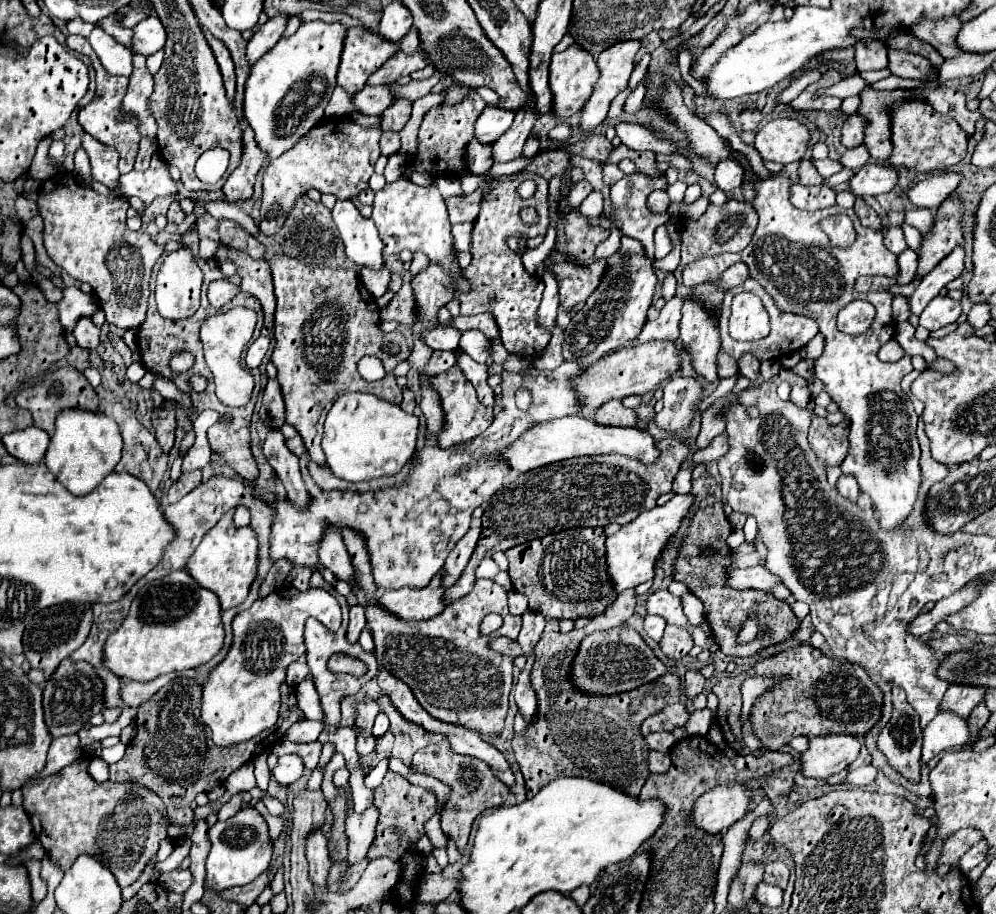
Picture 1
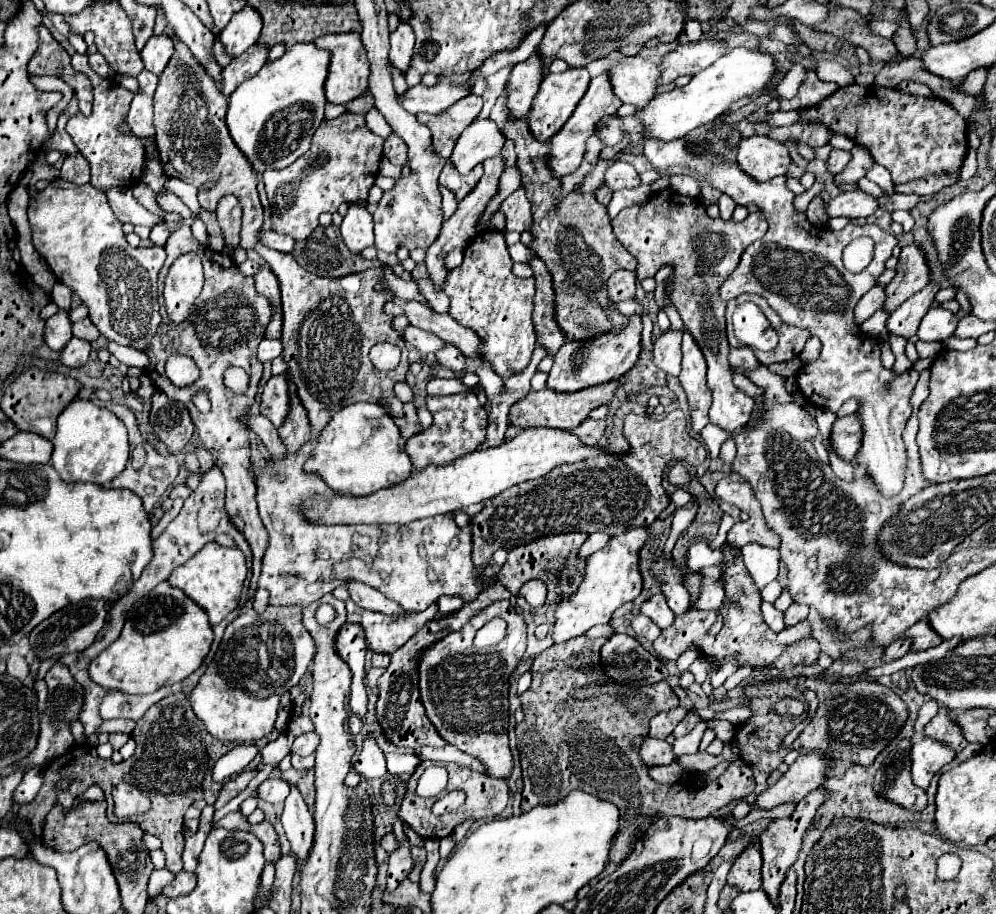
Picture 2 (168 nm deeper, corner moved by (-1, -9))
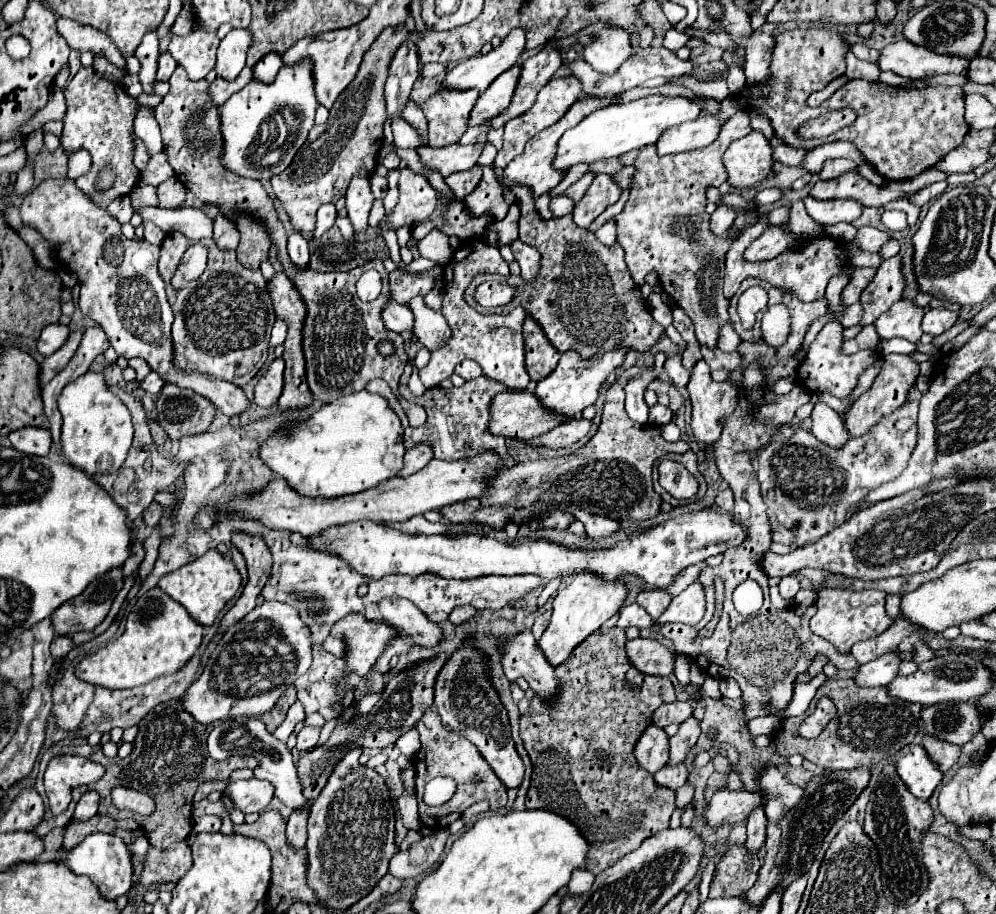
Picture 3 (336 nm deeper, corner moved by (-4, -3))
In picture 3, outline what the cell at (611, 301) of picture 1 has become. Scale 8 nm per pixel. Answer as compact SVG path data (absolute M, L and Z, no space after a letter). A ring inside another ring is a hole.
M568 350L560 356L560 362L558 362L556 370L552 374L548 374L548 378L542 378L538 382L534 394L552 412L562 414L566 418L574 418L578 412L582 412L586 406L590 406L598 400L600 388L604 386L608 376L614 374L622 366L626 354L628 354L628 350L610 350L610 352L604 352L604 354L596 354L596 358L584 360L584 358L580 358L580 354Z

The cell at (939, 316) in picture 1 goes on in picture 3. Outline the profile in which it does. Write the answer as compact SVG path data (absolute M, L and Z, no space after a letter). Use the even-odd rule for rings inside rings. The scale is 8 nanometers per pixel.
M943 307L931 308L924 314L922 330L930 336L940 336L942 332L950 330L958 320L958 312L950 312Z

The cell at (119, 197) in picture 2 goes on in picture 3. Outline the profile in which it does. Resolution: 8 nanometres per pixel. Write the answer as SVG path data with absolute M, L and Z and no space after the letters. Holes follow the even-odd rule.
M144 206L136 210L144 222L154 222L164 232L180 230L188 240L200 242L212 238L212 220L198 208L158 208L158 206Z

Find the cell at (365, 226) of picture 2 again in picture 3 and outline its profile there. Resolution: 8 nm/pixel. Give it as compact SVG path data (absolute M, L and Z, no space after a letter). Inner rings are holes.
M354 178L346 192L346 210L354 226L354 232L366 232L372 202L374 202L374 196L372 196L368 178Z

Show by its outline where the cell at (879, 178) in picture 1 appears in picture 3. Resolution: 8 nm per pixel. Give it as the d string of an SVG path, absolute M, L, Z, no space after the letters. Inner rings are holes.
M810 194L804 198L804 206L808 214L822 226L836 224L836 222L854 222L856 218L860 218L864 210L864 206L860 206L860 202L852 198L840 198L840 200L832 198L828 202L820 202Z

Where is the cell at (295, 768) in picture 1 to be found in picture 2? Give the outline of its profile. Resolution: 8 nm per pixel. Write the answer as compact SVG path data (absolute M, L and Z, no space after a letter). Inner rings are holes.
M269 778L257 786L257 798L269 804L283 802L287 794L289 794L289 782L283 778Z

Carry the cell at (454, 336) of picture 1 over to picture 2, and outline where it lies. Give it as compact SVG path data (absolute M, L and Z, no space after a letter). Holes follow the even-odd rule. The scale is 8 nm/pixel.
M407 326L407 328L403 330L403 340L409 342L409 344L413 344L423 356L435 354L437 348L445 346L445 342L443 342L441 338L437 338L437 336L431 334L431 332L425 332L425 330L417 328L417 326Z

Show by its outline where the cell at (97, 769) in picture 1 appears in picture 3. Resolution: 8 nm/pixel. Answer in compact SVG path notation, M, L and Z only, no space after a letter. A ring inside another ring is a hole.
M88 790L80 796L78 804L76 804L76 812L74 818L76 820L88 820L98 812L98 804L100 804L100 796L94 794L94 790Z

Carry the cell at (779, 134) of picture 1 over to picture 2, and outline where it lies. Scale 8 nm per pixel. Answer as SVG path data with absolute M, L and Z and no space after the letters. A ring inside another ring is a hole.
M751 136L739 144L737 150L739 168L757 182L767 182L775 176L787 172L789 150L785 144L779 144L767 136Z

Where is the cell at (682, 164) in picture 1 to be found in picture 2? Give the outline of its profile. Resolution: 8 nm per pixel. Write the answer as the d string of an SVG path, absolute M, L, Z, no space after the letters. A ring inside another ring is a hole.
M617 160L615 164L611 164L607 170L605 170L605 182L607 186L615 192L615 190L621 190L621 188L629 188L629 186L639 186L639 174L635 172L633 166L629 166L627 162L621 162Z

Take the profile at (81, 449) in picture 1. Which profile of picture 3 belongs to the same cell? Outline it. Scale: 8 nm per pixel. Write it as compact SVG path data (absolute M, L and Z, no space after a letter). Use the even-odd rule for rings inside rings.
M86 372L68 384L58 398L58 410L64 420L60 448L72 466L84 470L88 476L120 470L132 444L132 418L122 400L106 388L102 374Z

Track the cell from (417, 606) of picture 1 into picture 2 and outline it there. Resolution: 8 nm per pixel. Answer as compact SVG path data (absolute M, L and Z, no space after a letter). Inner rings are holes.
M347 600L347 622L359 624L365 630L367 646L377 654L393 654L397 648L401 648L417 630L421 630L429 620L433 620L437 614L437 604L433 608L427 608L425 612L409 612L401 616L401 620L393 620L393 616L381 616L377 612L365 612L363 608L357 608L351 600Z

